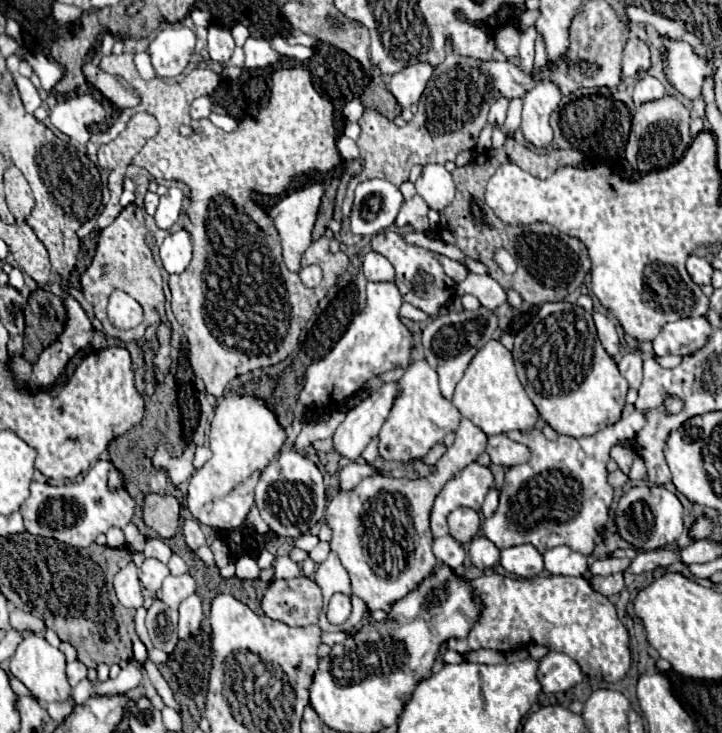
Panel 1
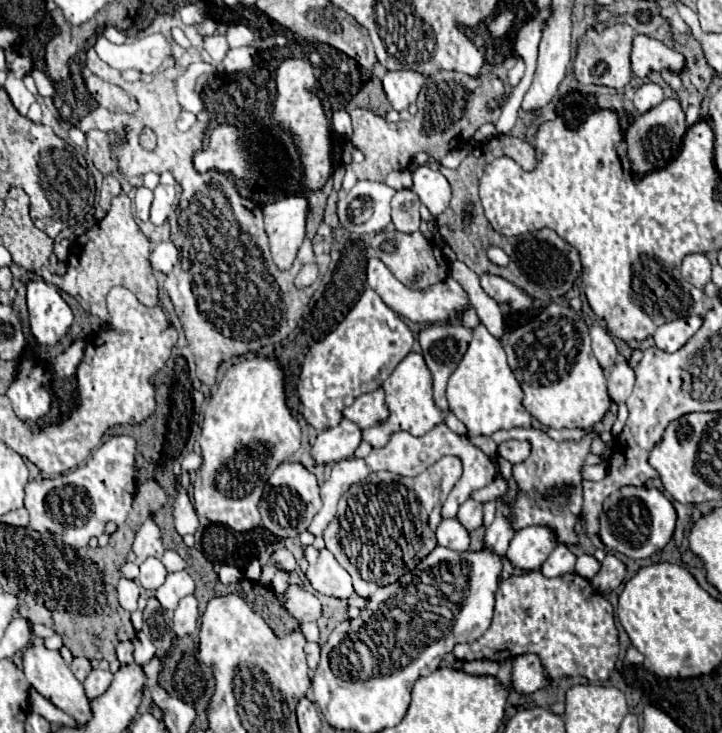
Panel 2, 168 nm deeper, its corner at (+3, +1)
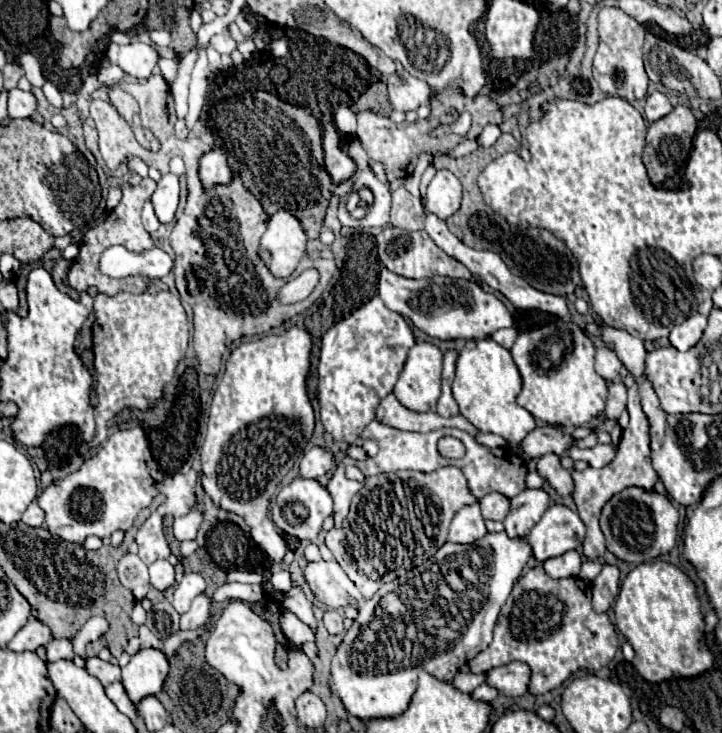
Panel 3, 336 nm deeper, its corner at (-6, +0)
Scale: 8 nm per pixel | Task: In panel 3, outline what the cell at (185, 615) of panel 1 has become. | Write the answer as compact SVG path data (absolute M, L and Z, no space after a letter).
M199 594L199 596L193 600L189 612L185 612L185 614L181 616L181 630L195 630L195 628L203 626L203 624L207 622L207 618L209 618L211 600L213 600L213 598L205 596L205 594Z

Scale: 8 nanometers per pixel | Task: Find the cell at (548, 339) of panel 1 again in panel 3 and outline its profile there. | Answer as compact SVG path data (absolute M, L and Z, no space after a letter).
M559 318L547 326L521 332L511 348L511 356L523 378L523 390L517 396L517 402L525 410L529 410L537 420L543 420L551 426L577 428L597 416L603 416L603 408L607 406L607 382L595 372L595 346L591 338L571 320Z

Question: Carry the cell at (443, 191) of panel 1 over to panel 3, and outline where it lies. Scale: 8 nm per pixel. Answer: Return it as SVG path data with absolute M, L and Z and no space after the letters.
M437 170L427 186L427 208L441 220L453 216L461 206L461 182L449 170Z

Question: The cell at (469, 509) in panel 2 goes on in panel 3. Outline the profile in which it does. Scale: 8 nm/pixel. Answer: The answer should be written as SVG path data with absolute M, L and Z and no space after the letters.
M497 492L483 496L479 502L481 502L481 514L485 520L503 520L509 512L509 498Z

